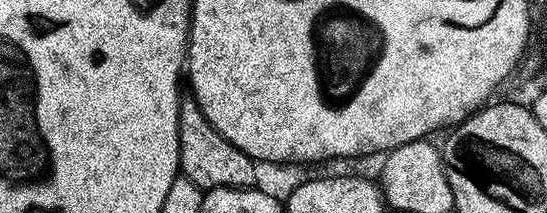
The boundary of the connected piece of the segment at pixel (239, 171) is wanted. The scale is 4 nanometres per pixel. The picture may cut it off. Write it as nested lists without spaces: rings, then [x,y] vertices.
[[[191,96],[180,99],[179,114],[177,115],[179,126],[179,150],[180,173],[189,181],[195,182],[202,191],[209,191],[215,187],[236,186],[251,188],[255,185],[253,160],[243,154],[238,147],[231,145],[214,129],[206,116]]]

